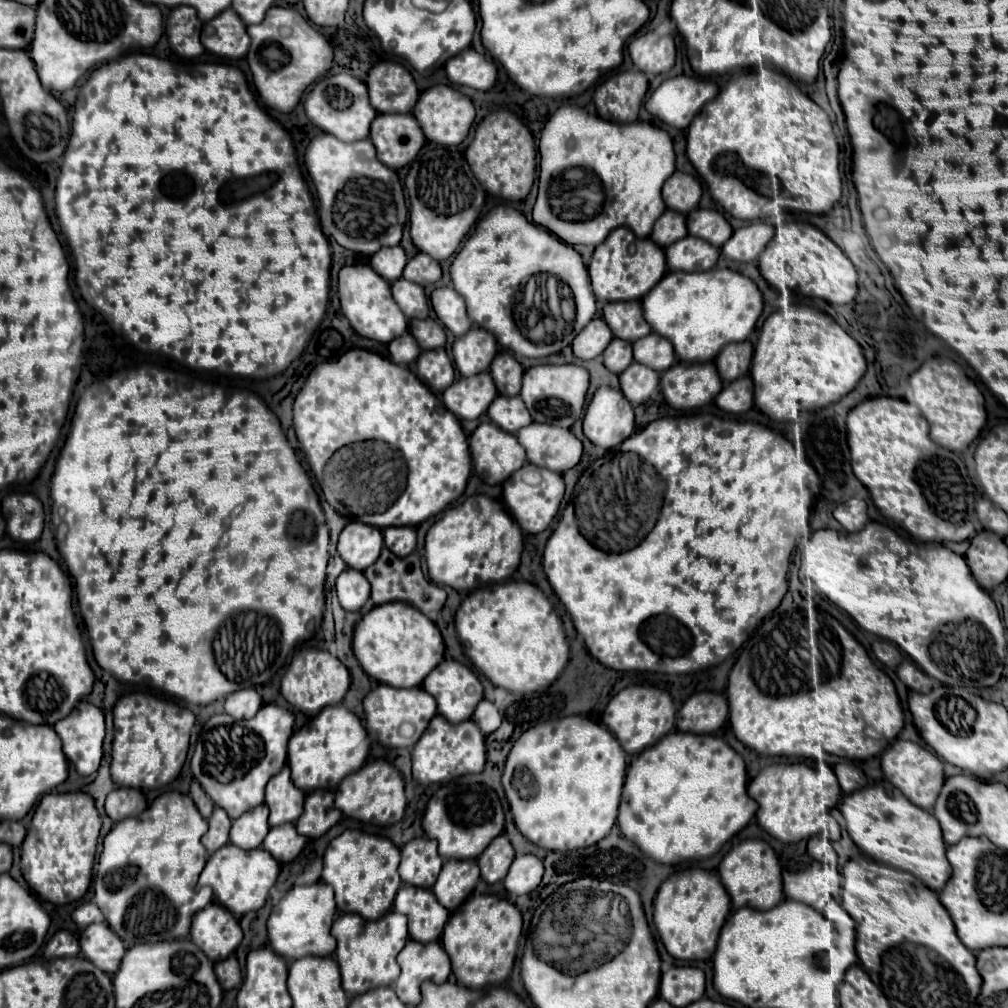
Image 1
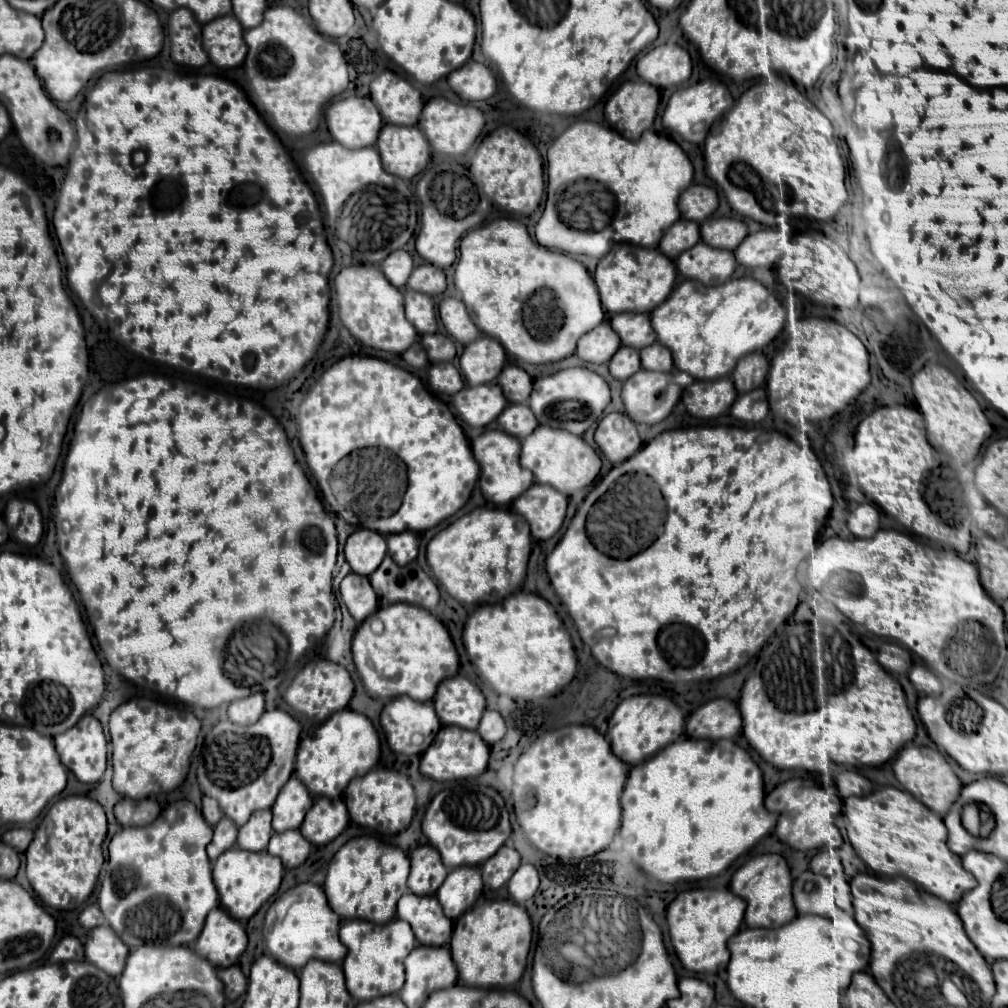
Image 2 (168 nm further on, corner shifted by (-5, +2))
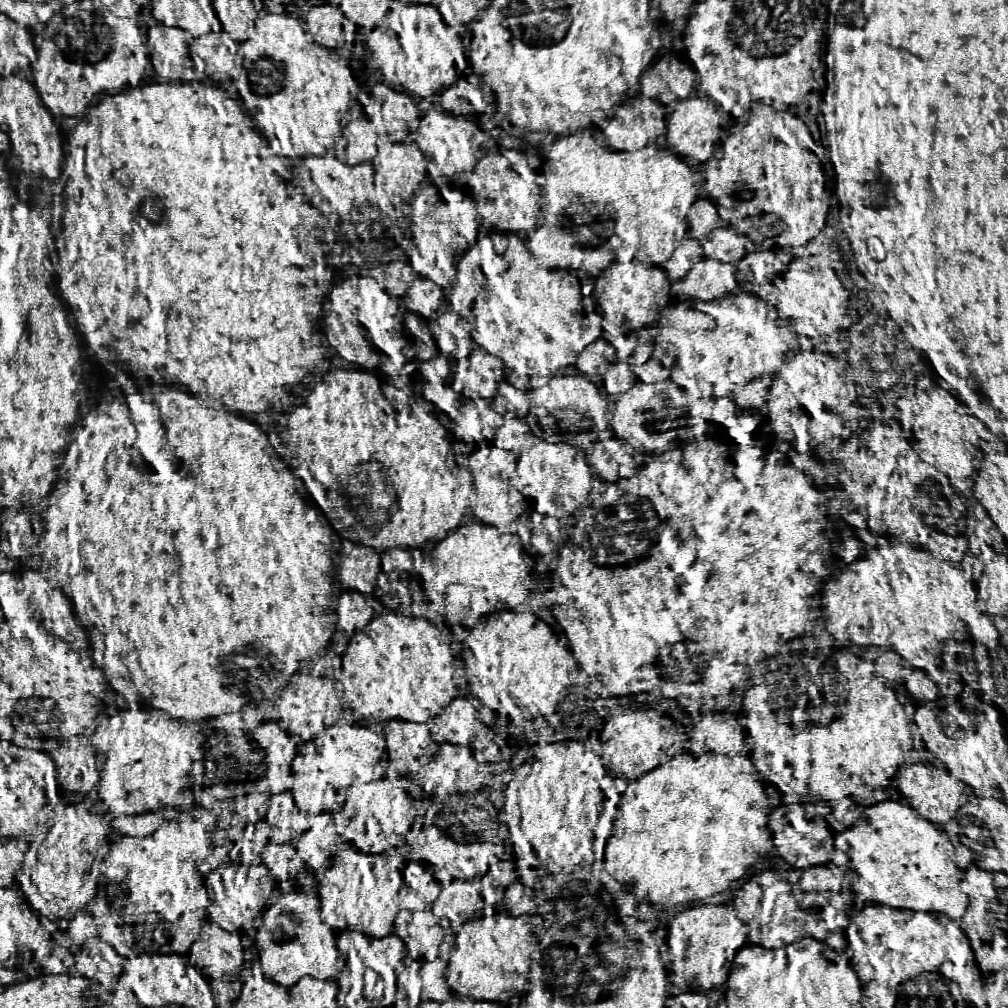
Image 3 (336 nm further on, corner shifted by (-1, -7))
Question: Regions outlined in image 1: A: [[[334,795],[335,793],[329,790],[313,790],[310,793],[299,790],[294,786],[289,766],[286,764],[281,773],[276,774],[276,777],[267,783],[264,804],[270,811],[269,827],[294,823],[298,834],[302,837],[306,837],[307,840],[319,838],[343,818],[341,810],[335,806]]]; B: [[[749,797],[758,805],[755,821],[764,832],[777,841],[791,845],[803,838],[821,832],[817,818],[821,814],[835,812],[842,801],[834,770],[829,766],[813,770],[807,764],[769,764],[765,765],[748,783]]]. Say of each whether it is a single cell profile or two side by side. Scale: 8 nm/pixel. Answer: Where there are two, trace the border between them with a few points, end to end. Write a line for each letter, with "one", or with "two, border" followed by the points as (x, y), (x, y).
A: two, border (306, 793), (300, 816), (294, 823)
B: one

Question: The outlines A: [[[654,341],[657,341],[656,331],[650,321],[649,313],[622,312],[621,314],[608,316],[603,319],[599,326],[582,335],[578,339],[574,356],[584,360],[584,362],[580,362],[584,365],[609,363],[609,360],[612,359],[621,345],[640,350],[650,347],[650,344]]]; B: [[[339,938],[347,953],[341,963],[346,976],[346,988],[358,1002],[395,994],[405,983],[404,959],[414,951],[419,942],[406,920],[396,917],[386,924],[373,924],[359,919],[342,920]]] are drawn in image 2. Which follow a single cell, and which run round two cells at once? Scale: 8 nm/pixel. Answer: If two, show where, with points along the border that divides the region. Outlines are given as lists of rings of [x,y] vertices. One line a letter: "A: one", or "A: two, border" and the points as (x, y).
A: two, border (608, 317), (610, 327), (617, 335), (621, 344)
B: one

